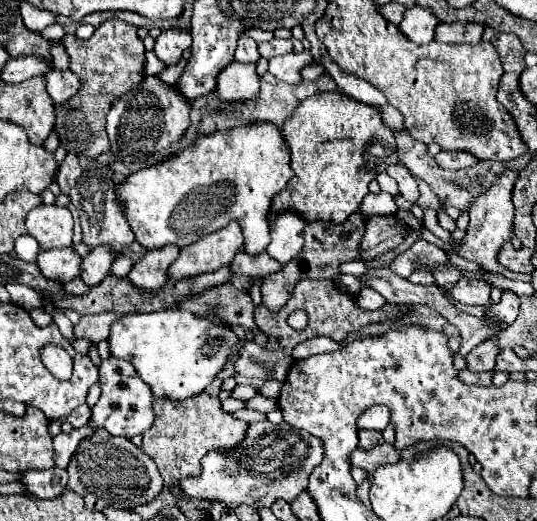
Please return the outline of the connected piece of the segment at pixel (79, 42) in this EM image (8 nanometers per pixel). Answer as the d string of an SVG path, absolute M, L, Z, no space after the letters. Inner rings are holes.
M109 19L101 23L89 39L79 39L77 35L65 35L63 45L69 53L69 69L81 77L81 95L71 97L63 105L57 105L55 129L61 135L61 145L67 153L85 155L97 159L101 153L109 151L109 137L105 133L105 115L115 97L123 95L127 89L143 79L145 45L137 35L137 27L119 19Z

